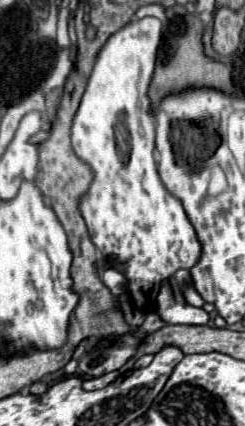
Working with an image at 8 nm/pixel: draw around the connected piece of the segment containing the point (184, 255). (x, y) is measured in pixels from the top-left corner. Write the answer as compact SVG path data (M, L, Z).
M144 17L144 19L136 19L136 21L130 21L128 25L124 25L120 31L116 31L116 35L110 35L108 41L104 43L104 47L100 49L98 53L98 59L96 59L96 65L92 69L92 75L88 79L88 85L86 85L86 91L84 91L84 97L82 97L82 103L78 107L78 113L74 117L74 123L72 123L72 147L76 151L76 155L86 163L90 165L90 169L94 171L94 179L92 179L92 185L88 189L88 193L82 197L82 203L80 203L80 211L82 211L82 217L88 225L88 231L90 231L90 237L92 237L92 243L104 253L104 255L116 255L116 267L126 275L128 279L128 291L130 295L134 297L134 301L140 305L140 307L150 307L154 305L154 281L162 281L170 275L174 275L178 269L190 269L192 265L196 265L196 261L200 259L200 241L196 241L196 233L192 229L192 223L188 221L188 217L184 217L184 209L180 205L180 201L168 193L160 181L160 175L158 175L158 169L156 169L156 161L154 161L154 115L152 115L152 109L150 109L150 101L148 101L148 85L150 85L150 79L152 79L152 73L154 73L154 63L156 63L156 53L158 53L158 45L160 45L160 39L162 39L162 23L156 19L156 17Z

